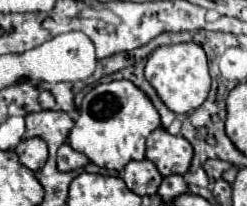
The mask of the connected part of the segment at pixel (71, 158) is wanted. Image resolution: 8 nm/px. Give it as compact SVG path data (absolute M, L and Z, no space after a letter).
M67 143L61 145L59 151L57 151L59 171L77 171L77 169L83 169L87 163L89 163L89 159L83 153L71 149Z

